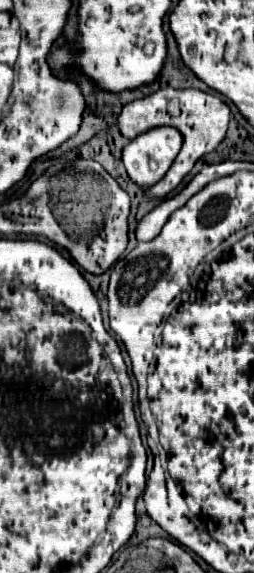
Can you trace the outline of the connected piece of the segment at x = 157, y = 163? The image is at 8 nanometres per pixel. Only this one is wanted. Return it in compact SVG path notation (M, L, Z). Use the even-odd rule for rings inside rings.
M172 126L152 128L124 148L122 162L128 176L140 186L156 184L170 170L182 148L182 134Z

